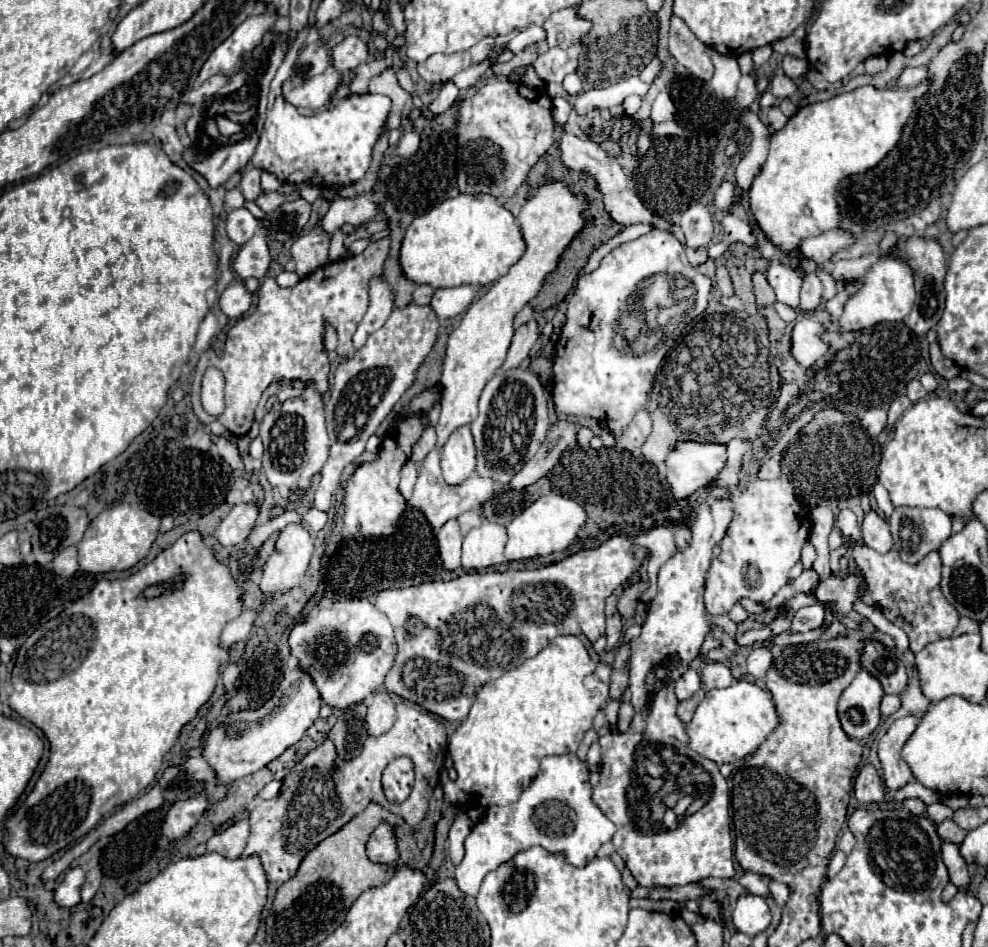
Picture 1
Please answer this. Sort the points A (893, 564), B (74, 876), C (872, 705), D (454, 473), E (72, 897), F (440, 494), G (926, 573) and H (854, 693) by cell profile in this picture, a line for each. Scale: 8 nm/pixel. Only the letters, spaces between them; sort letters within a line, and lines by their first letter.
A G
B E
C H
D
F

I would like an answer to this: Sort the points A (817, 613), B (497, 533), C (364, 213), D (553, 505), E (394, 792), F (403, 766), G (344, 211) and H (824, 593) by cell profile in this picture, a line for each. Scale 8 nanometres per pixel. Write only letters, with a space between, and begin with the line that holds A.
A
B
C G
D
E F
H

